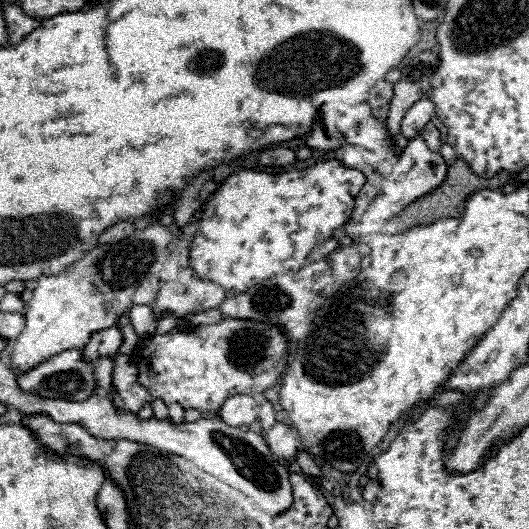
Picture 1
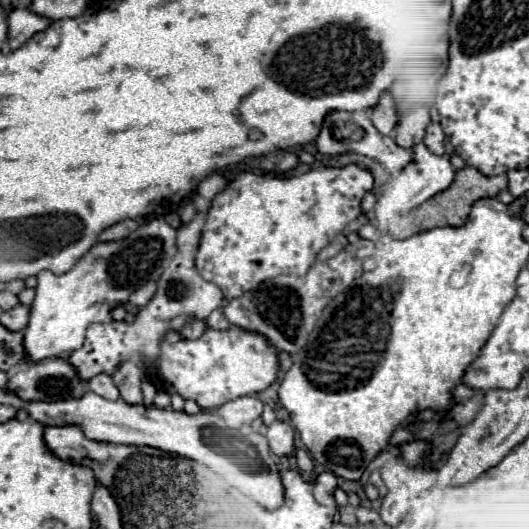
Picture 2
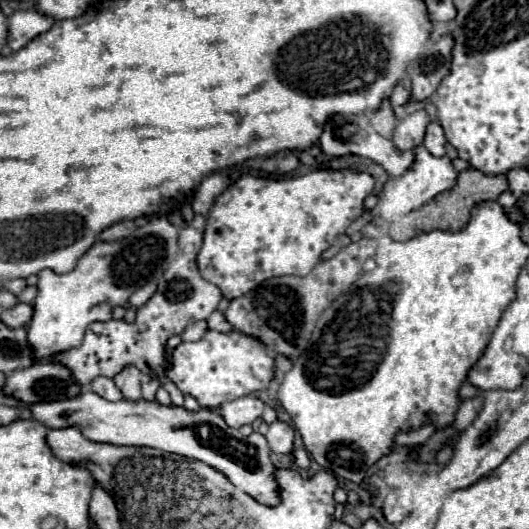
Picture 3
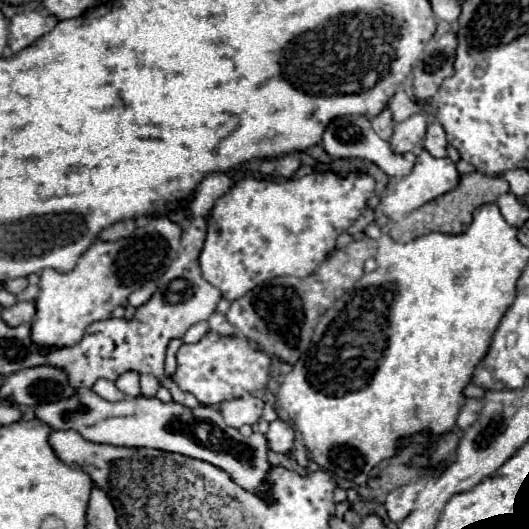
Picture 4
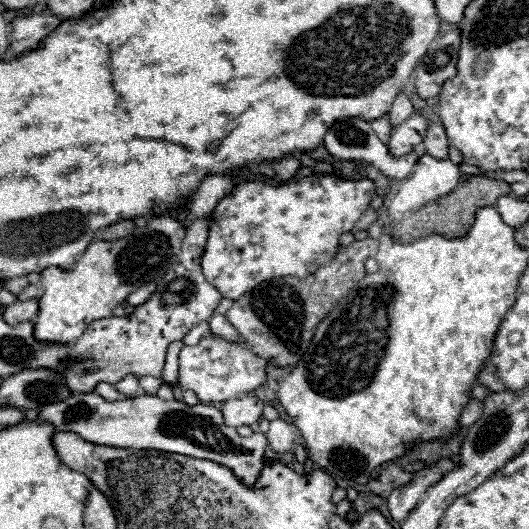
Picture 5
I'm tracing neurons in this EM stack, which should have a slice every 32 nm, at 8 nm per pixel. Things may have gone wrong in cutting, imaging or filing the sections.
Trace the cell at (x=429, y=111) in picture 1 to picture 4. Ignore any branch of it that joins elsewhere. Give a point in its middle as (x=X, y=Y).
(x=411, y=133)

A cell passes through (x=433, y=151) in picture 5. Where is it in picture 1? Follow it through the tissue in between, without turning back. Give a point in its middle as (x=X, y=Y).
(x=432, y=136)

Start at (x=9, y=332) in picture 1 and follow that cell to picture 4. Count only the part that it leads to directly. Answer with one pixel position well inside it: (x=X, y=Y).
(x=21, y=312)

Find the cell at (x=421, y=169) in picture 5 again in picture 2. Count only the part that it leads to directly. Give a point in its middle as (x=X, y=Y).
(x=428, y=175)

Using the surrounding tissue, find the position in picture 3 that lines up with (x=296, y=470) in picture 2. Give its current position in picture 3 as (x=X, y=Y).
(x=296, y=470)

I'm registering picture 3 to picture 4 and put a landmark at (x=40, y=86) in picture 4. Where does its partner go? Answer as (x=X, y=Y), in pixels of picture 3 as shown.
(x=40, y=86)

